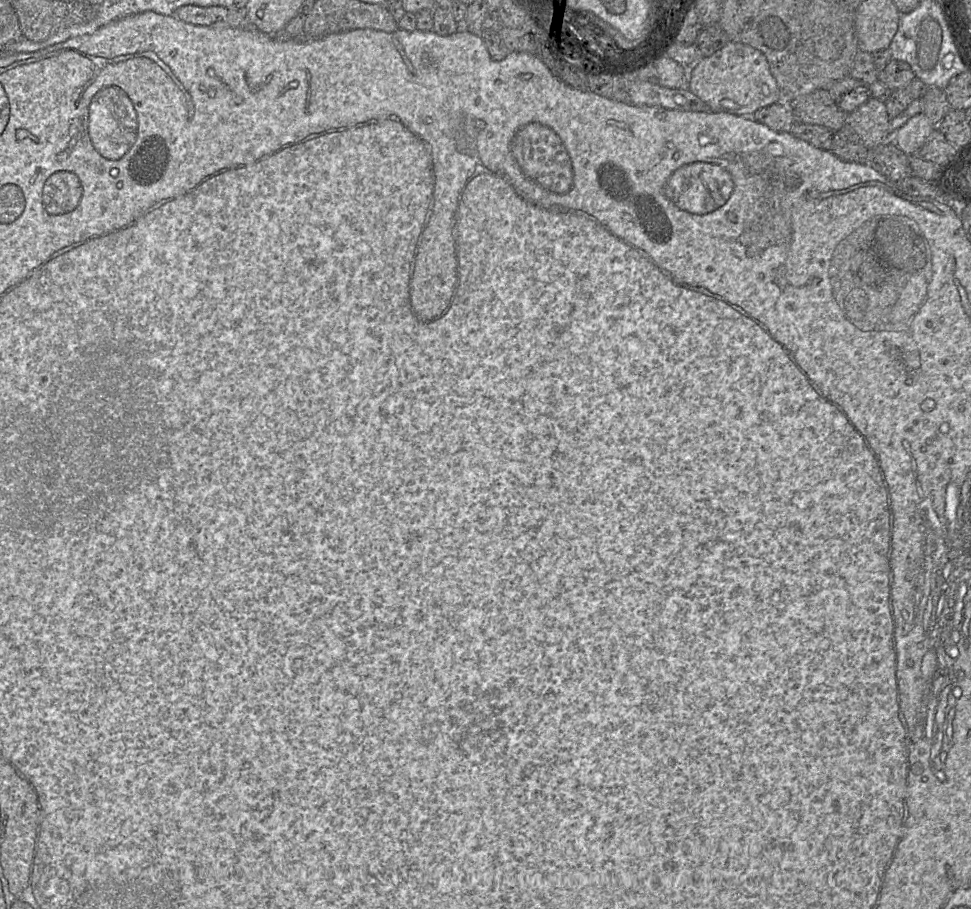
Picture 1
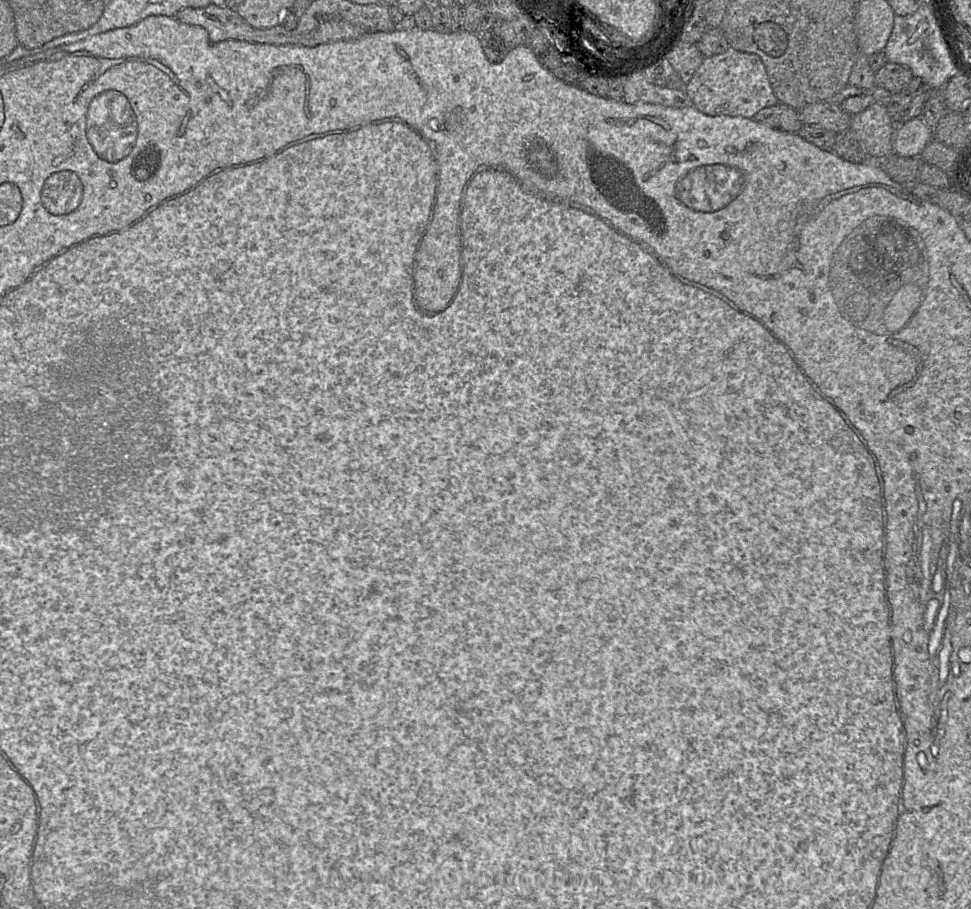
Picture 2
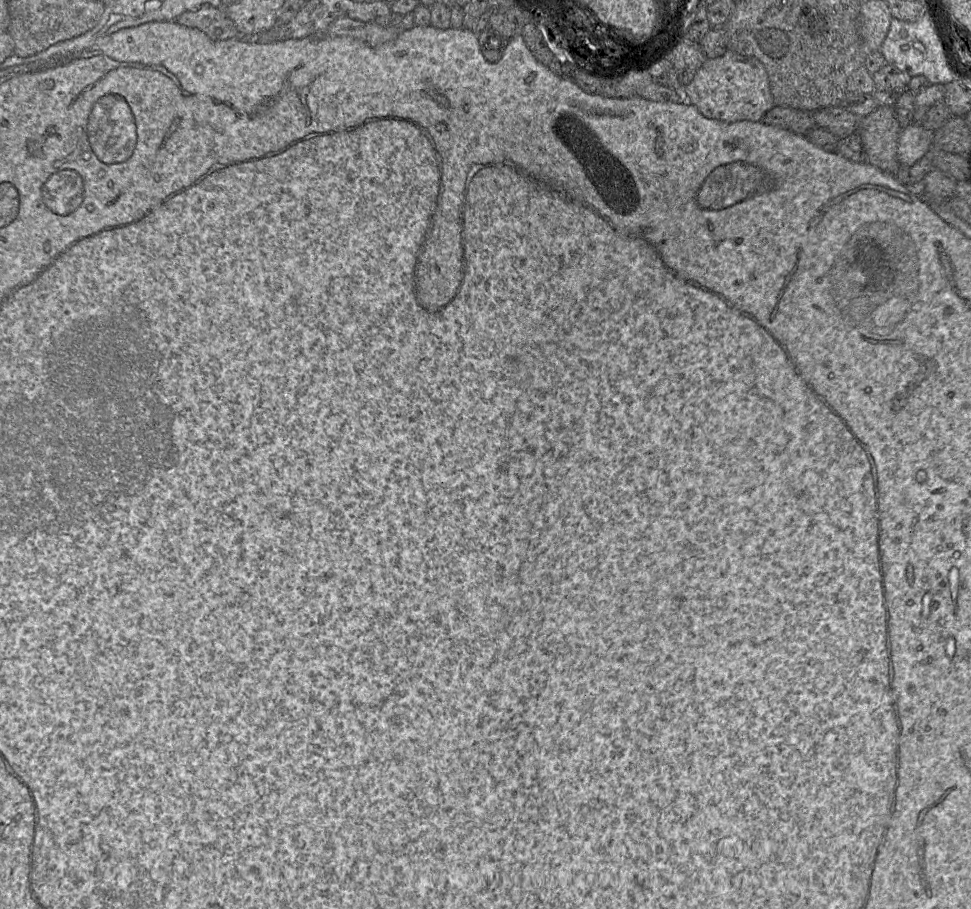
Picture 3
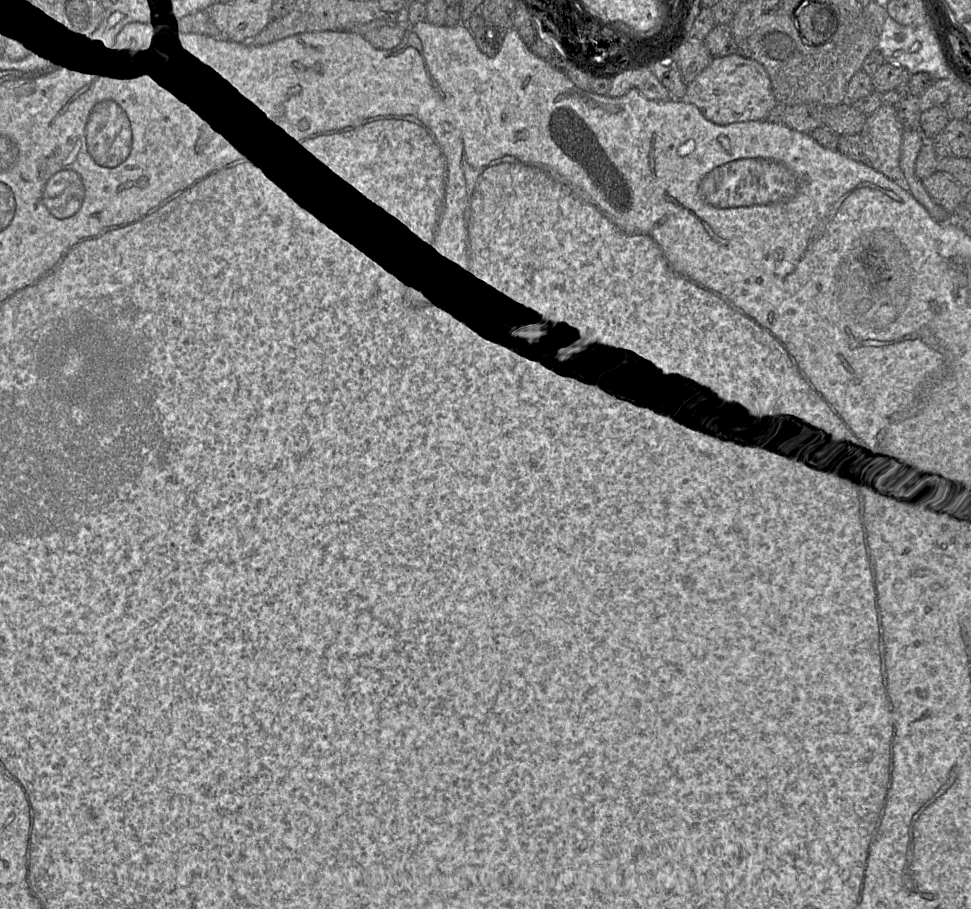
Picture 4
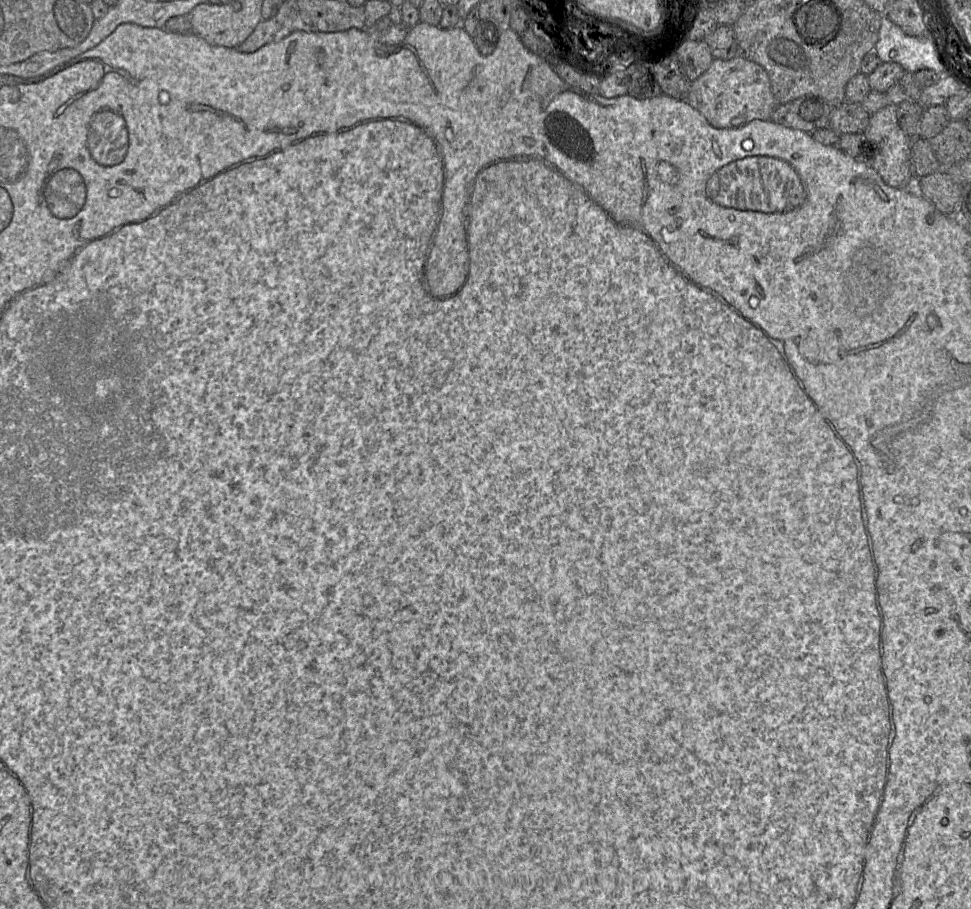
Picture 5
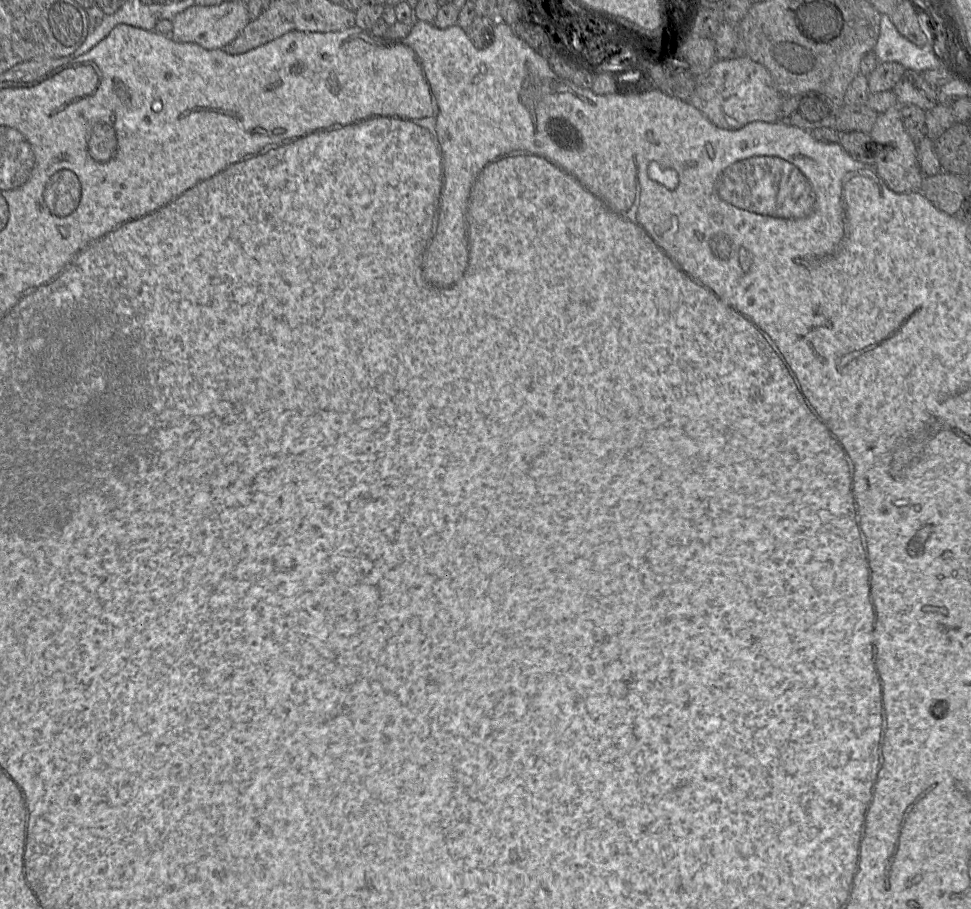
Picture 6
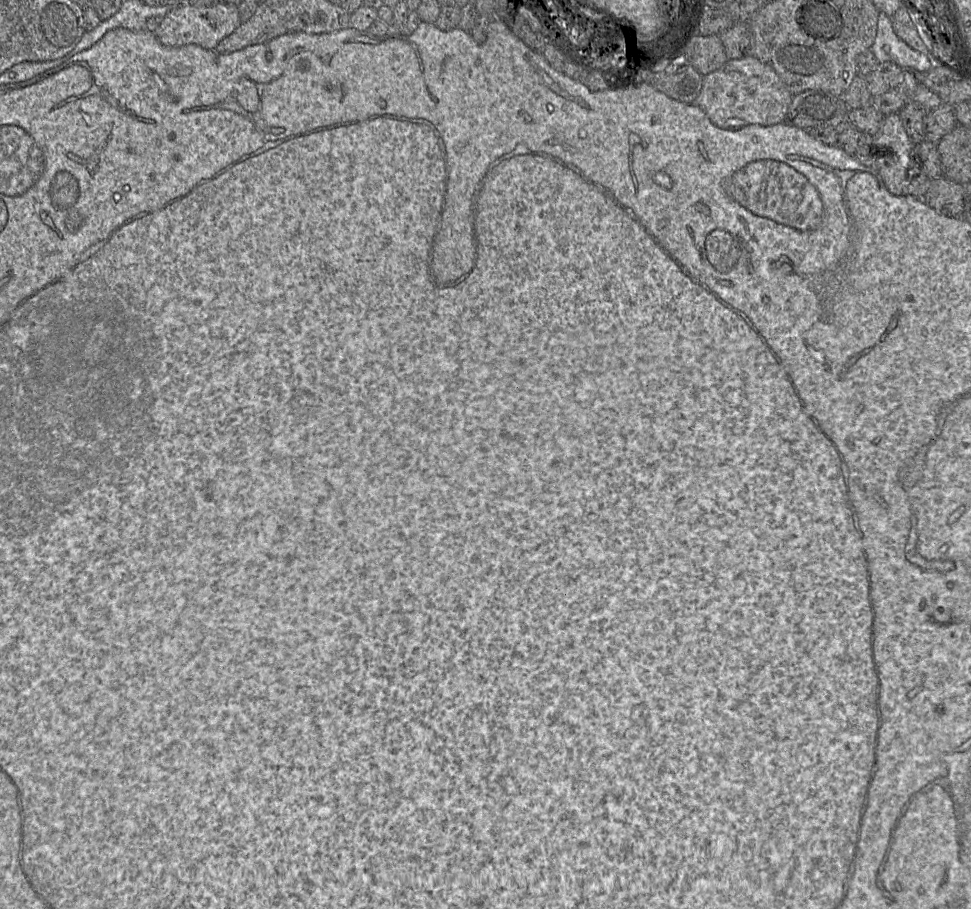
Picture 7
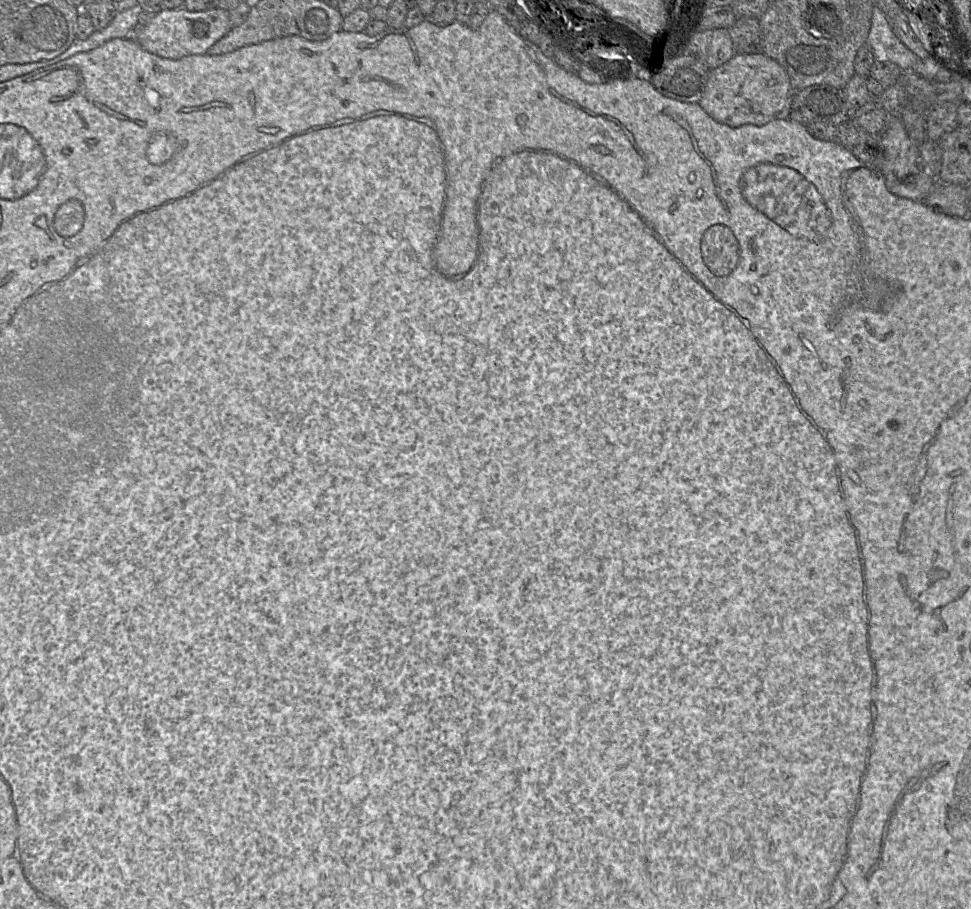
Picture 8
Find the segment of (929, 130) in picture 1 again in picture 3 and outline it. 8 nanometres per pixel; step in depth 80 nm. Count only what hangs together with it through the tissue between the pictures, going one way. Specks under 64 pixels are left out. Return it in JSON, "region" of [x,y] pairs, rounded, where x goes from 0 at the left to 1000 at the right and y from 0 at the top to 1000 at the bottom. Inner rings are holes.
{"region":[[[947,135],[930,141],[925,153],[925,177],[927,183],[939,183],[960,166],[960,146]]]}

